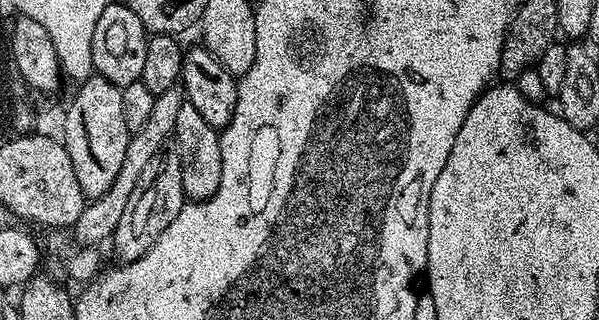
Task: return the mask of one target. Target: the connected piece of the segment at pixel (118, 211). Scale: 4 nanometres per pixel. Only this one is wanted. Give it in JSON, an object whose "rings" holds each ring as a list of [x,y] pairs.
{"rings":[[[174,87],[156,94],[154,99],[154,109],[142,129],[134,132],[127,143],[127,155],[123,155],[123,167],[119,167],[119,175],[115,175],[115,183],[103,191],[101,197],[94,197],[83,207],[83,215],[75,219],[71,227],[72,240],[82,247],[95,247],[100,241],[108,242],[113,236],[115,227],[122,218],[126,204],[131,199],[131,191],[135,191],[135,183],[139,183],[139,175],[143,175],[143,167],[155,159],[155,155],[166,148],[167,142],[173,136],[175,118],[179,115],[179,107],[186,104],[184,92],[180,88]]]}

